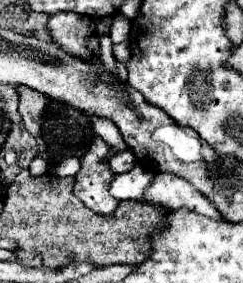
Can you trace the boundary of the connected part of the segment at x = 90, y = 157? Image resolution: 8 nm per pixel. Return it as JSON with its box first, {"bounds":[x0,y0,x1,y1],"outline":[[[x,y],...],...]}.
{"bounds":[73,137,117,215],"outline":[[[95,137],[89,151],[81,157],[81,169],[75,175],[73,189],[85,207],[99,215],[109,215],[117,207],[117,201],[109,195],[109,183],[115,173],[107,167],[107,151],[109,147]]]}

